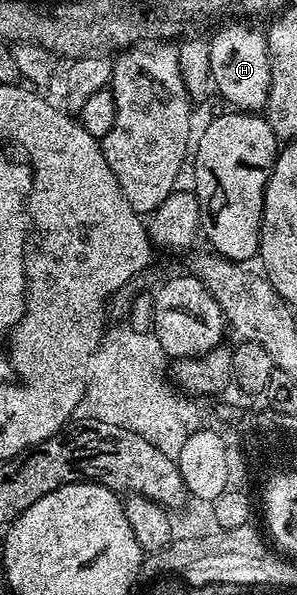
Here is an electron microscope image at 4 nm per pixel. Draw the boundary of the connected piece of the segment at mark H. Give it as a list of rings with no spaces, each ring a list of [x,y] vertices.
[[[235,21],[232,25],[220,24],[211,33],[210,80],[219,88],[219,93],[228,101],[230,108],[244,113],[259,113],[267,108],[267,96],[271,86],[271,60],[267,54],[267,35],[246,25],[243,21]]]

